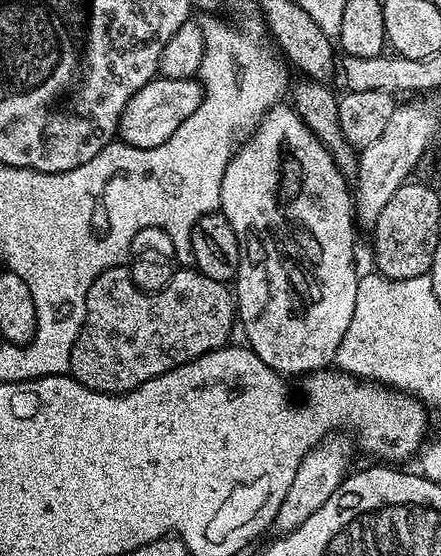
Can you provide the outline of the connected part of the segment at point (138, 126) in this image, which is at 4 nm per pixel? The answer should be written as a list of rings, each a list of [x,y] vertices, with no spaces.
[[[158,75],[147,82],[143,90],[135,90],[135,94],[131,94],[131,102],[123,106],[123,114],[117,127],[120,143],[136,148],[163,146],[163,142],[167,142],[167,138],[171,138],[171,134],[175,134],[175,130],[179,130],[179,126],[187,122],[187,118],[191,118],[195,110],[199,110],[199,102],[204,96],[205,89],[196,79]]]

